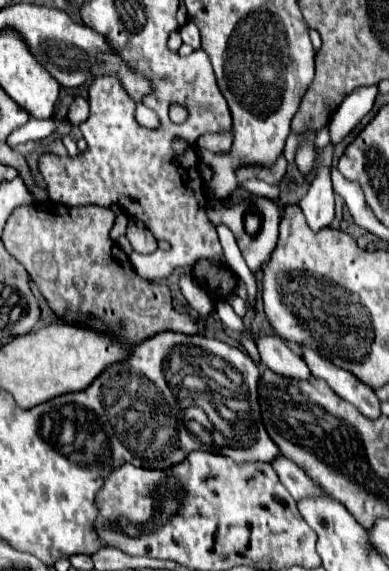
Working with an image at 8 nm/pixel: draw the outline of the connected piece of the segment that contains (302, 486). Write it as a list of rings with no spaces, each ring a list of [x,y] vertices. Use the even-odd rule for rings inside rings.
[[[277,455],[271,463],[271,467],[275,469],[279,481],[285,485],[285,489],[299,501],[299,497],[307,497],[307,493],[315,493],[315,483],[311,481],[311,477],[307,477],[307,473],[303,473],[303,469],[299,469],[293,461],[287,461],[283,455]]]

